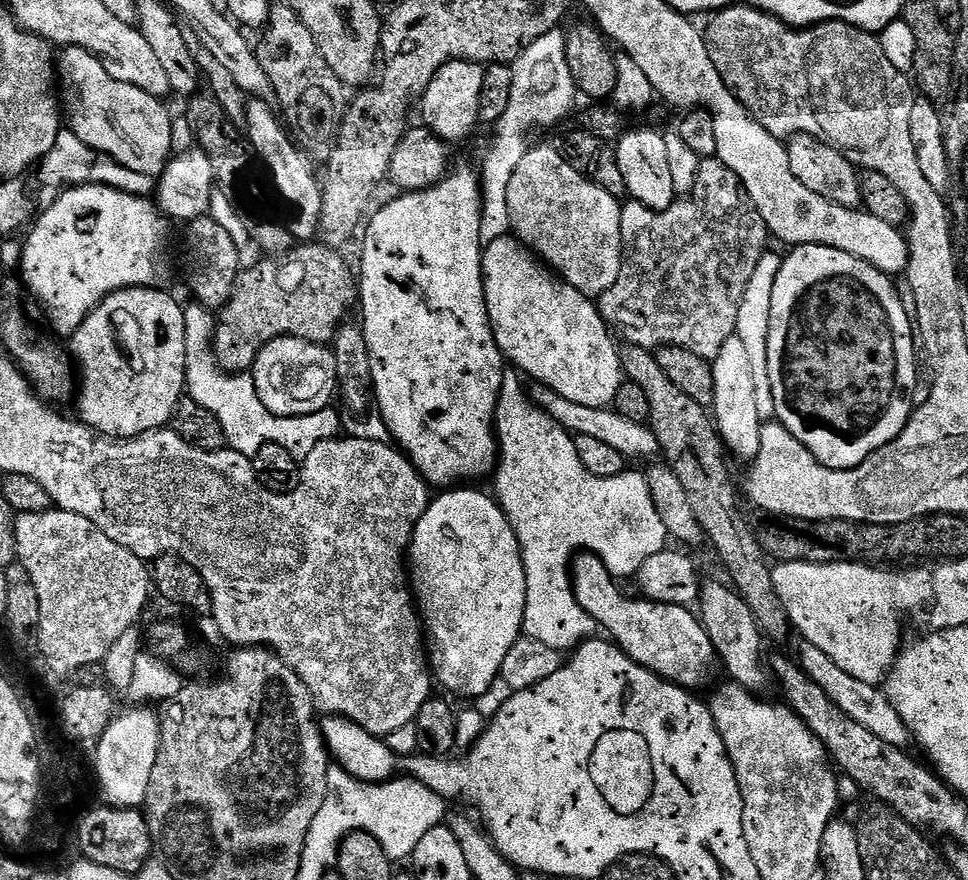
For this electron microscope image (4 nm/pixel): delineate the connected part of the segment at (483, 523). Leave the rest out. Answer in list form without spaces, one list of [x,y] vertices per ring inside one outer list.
[[[456,486],[451,490],[444,490],[440,497],[429,499],[428,508],[418,518],[412,534],[412,542],[408,545],[406,553],[406,564],[410,569],[410,591],[418,605],[418,615],[422,621],[422,632],[426,637],[426,655],[431,671],[434,673],[434,680],[448,692],[456,696],[468,696],[475,698],[486,693],[491,683],[499,677],[502,658],[514,646],[516,640],[521,639],[524,631],[524,611],[526,610],[526,574],[520,557],[518,538],[506,518],[506,514],[496,503],[491,495],[484,492],[475,492],[472,486]]]

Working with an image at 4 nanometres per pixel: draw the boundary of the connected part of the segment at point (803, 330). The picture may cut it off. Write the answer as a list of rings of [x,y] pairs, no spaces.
[[[801,244],[801,245],[799,245],[799,246],[796,246],[796,247],[793,247],[793,248],[792,248],[792,249],[791,249],[791,251],[789,251],[789,252],[792,252],[792,253],[790,253],[790,254],[789,254],[789,256],[787,256],[787,255],[785,255],[785,256],[784,256],[784,257],[783,257],[783,259],[781,259],[781,261],[780,261],[780,269],[779,269],[779,270],[778,270],[778,278],[777,278],[777,279],[776,279],[776,281],[775,281],[775,282],[774,282],[774,294],[773,294],[773,295],[772,295],[772,297],[771,297],[771,298],[770,298],[770,330],[769,330],[769,331],[768,331],[768,377],[769,377],[769,378],[770,378],[770,390],[771,390],[771,391],[772,391],[772,393],[773,393],[773,394],[774,394],[774,410],[775,410],[775,411],[776,411],[776,414],[775,414],[775,419],[776,419],[776,420],[777,420],[777,421],[778,421],[778,422],[779,422],[779,424],[781,424],[781,425],[782,425],[782,426],[786,426],[786,430],[790,430],[790,434],[794,434],[794,438],[798,438],[798,442],[802,442],[802,446],[806,446],[806,450],[810,450],[810,454],[814,454],[814,458],[815,458],[815,459],[816,459],[816,461],[818,461],[818,463],[820,463],[820,464],[821,464],[821,465],[822,465],[822,467],[824,467],[824,468],[833,468],[833,469],[834,469],[834,470],[846,470],[846,469],[847,469],[847,468],[853,468],[853,467],[854,467],[854,466],[858,466],[858,465],[859,465],[859,464],[861,464],[861,463],[862,463],[862,462],[866,462],[866,458],[870,458],[870,454],[874,454],[874,453],[875,453],[875,452],[877,452],[877,451],[878,451],[878,450],[882,450],[882,446],[886,446],[886,445],[887,445],[887,444],[889,444],[889,443],[890,443],[890,442],[894,442],[894,438],[898,438],[898,434],[899,434],[899,433],[900,433],[900,432],[901,432],[901,430],[903,430],[903,429],[904,429],[904,427],[906,427],[906,425],[908,425],[908,417],[909,417],[909,416],[911,416],[911,415],[912,415],[912,413],[913,413],[913,411],[914,411],[914,404],[911,404],[911,402],[910,402],[910,401],[908,401],[908,399],[910,399],[910,398],[911,398],[911,396],[912,396],[912,387],[914,387],[914,386],[915,386],[915,384],[916,384],[916,356],[917,356],[917,360],[918,360],[918,340],[917,340],[917,337],[916,337],[916,336],[915,336],[915,335],[914,335],[914,324],[913,324],[913,321],[912,321],[912,320],[911,320],[911,319],[909,319],[909,314],[910,314],[910,312],[909,312],[909,309],[908,309],[908,308],[907,308],[907,307],[906,307],[906,304],[905,304],[905,308],[906,308],[906,309],[904,309],[904,304],[903,304],[903,302],[902,302],[902,301],[900,301],[900,296],[899,296],[899,294],[898,294],[898,293],[896,293],[896,288],[895,288],[895,286],[894,286],[894,285],[892,285],[892,284],[895,284],[895,283],[894,283],[894,280],[893,280],[893,277],[891,277],[891,276],[887,276],[887,274],[886,274],[886,273],[885,273],[885,272],[880,272],[880,271],[879,271],[879,270],[877,270],[877,268],[875,268],[875,267],[874,267],[874,266],[870,266],[870,265],[869,265],[869,264],[867,264],[867,263],[866,263],[866,262],[862,262],[862,261],[861,261],[861,260],[859,260],[859,259],[858,259],[858,258],[854,258],[854,257],[853,257],[853,256],[851,256],[851,255],[850,255],[850,254],[846,254],[846,253],[845,253],[845,252],[843,252],[843,251],[842,251],[842,250],[834,250],[834,249],[833,249],[833,248],[831,248],[831,247],[830,247],[830,246],[822,246],[822,245],[821,245],[821,244]]]

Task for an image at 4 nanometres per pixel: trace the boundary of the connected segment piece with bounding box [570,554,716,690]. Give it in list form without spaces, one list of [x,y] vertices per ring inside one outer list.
[[[580,554],[570,565],[572,593],[594,618],[594,622],[609,632],[617,648],[621,648],[636,664],[650,669],[655,676],[677,684],[679,688],[697,690],[708,684],[712,676],[712,664],[716,660],[716,651],[712,649],[712,640],[706,634],[697,613],[683,604],[655,604],[653,600],[637,598],[627,600],[616,589],[617,581],[608,572],[599,555]]]

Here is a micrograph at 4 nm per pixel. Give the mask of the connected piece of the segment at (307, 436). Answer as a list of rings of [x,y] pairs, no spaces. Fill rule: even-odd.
[[[189,303],[184,308],[184,325],[186,326],[186,366],[184,367],[184,383],[187,395],[198,406],[210,410],[224,431],[227,447],[233,452],[241,452],[246,457],[255,456],[263,444],[277,444],[287,452],[299,453],[302,447],[305,453],[314,450],[323,440],[337,435],[336,427],[340,420],[332,413],[325,411],[323,415],[303,419],[294,416],[276,416],[258,398],[256,387],[251,375],[233,374],[224,371],[216,363],[214,355],[214,333],[217,317],[213,309],[205,308],[202,304]],[[308,424],[308,428],[306,425]]]

